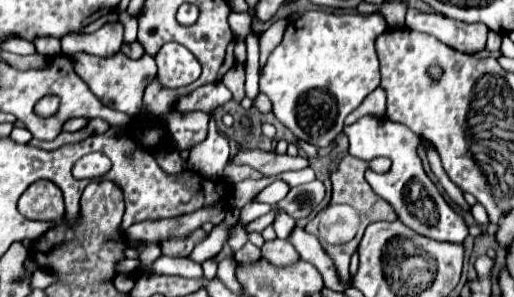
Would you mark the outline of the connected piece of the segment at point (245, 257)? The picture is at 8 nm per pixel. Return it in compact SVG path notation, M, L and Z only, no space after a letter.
M245 243L237 253L235 253L235 261L237 263L241 263L241 265L251 265L253 261L257 261L257 259L261 259L261 249L257 249L253 243Z

